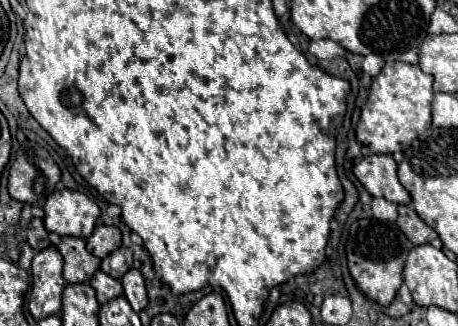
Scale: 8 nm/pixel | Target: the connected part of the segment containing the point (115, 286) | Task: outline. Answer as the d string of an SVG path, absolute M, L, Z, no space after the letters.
M97 271L97 273L93 275L91 287L97 291L97 301L99 301L101 305L109 303L109 299L115 299L115 297L123 295L121 283L119 283L117 279L109 277L109 275L103 273L103 271Z

